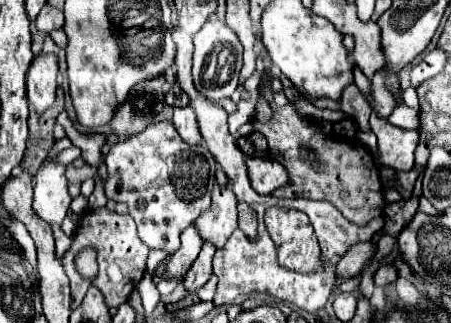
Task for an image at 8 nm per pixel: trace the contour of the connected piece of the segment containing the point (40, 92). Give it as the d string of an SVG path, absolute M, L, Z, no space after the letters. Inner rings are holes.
M42 52L32 60L32 66L26 74L26 94L38 114L42 114L54 102L56 76L58 76L56 54Z

